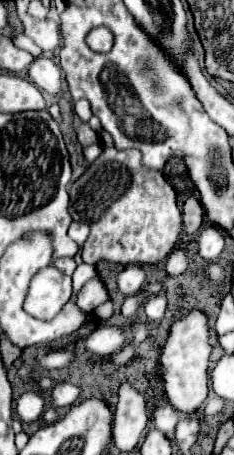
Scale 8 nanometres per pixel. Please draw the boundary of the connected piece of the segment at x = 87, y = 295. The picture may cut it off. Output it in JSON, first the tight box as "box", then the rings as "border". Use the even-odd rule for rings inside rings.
{"box":[77,277,109,313],"border":[[[93,277],[91,281],[87,281],[81,291],[77,293],[77,305],[85,311],[85,313],[93,313],[97,305],[105,303],[109,299],[107,295],[107,287],[103,285],[103,281],[99,277]]]}

